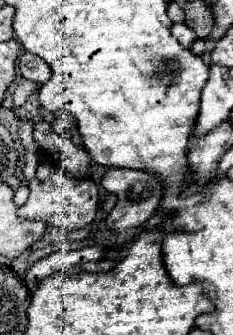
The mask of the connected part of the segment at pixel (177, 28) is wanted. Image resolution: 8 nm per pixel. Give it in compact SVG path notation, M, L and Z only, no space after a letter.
M173 23L173 29L171 29L173 37L183 45L183 47L191 47L193 39L195 39L195 33L185 25L185 23Z

